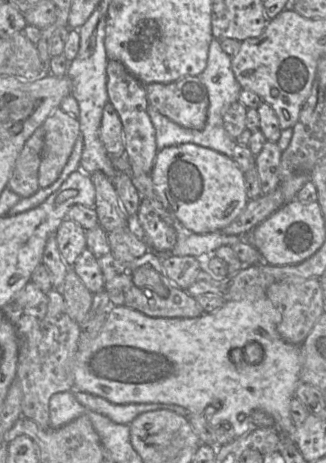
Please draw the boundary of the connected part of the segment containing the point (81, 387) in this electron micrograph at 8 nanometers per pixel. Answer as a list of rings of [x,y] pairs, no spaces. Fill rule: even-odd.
[[[254,286],[247,290],[246,296],[239,301],[226,301],[222,307],[214,312],[203,313],[202,315],[194,318],[158,318],[147,316],[137,310],[125,306],[111,306],[108,309],[108,318],[104,324],[101,332],[97,337],[88,342],[79,342],[78,351],[73,364],[74,374],[74,387],[73,391],[88,392],[115,404],[128,404],[128,403],[164,403],[179,405],[189,413],[196,413],[203,416],[206,421],[214,428],[222,425],[223,423],[230,423],[234,429],[236,438],[241,437],[251,430],[255,429],[252,423],[251,414],[254,410],[262,410],[271,415],[276,424],[275,427],[279,433],[284,434],[286,437],[295,442],[295,430],[291,417],[290,417],[290,402],[295,397],[295,390],[300,383],[300,345],[295,345],[286,342],[278,333],[277,325],[280,322],[280,314],[266,295],[266,289],[260,286]],[[257,342],[263,348],[263,358],[257,364],[247,363],[242,360],[235,363],[232,360],[232,352],[235,349],[243,349],[247,344]]]

